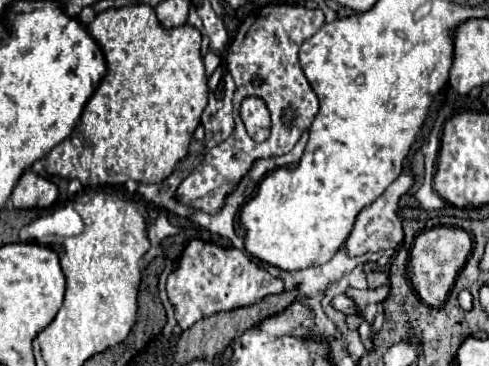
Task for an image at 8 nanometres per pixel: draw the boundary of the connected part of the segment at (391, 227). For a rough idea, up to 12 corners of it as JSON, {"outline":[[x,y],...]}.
{"outline":[[405,170],[359,212],[345,242],[349,256],[397,248],[397,202],[411,188]]}

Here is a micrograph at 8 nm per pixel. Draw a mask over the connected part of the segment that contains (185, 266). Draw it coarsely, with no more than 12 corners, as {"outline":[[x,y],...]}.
{"outline":[[187,244],[167,278],[181,330],[281,292],[245,252]]}

